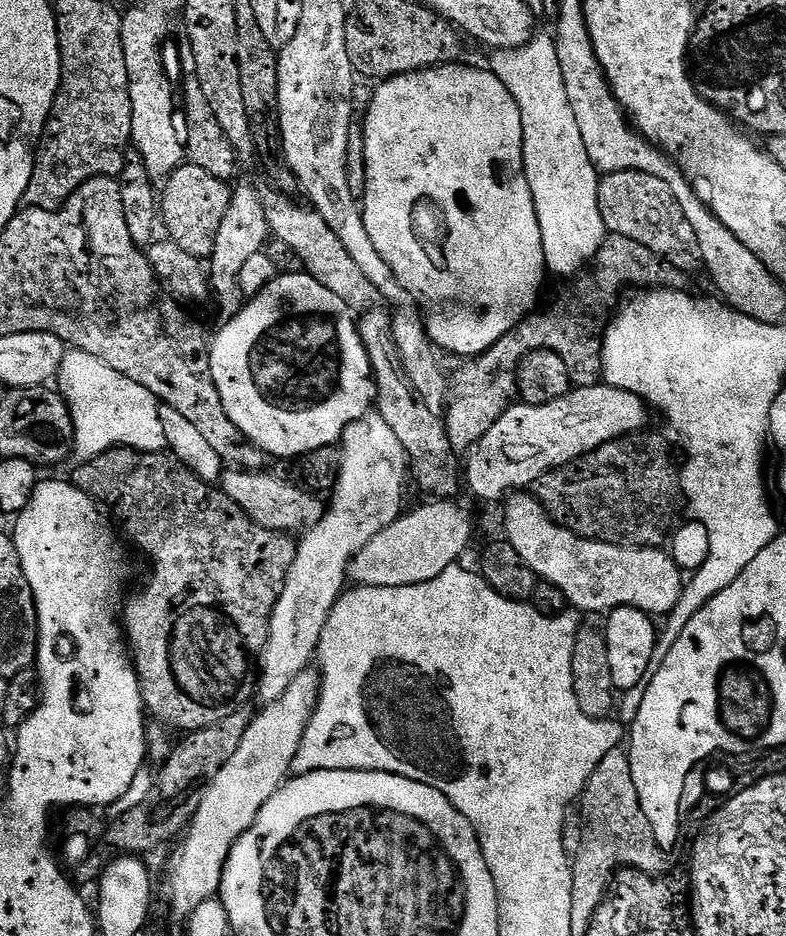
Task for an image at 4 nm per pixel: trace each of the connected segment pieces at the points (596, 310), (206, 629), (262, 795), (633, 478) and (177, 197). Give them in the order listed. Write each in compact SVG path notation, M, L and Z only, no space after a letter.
M609 235L595 258L597 268L589 280L578 281L569 292L562 293L549 304L541 303L487 352L465 363L468 365L461 370L460 377L451 381L448 407L442 417L448 440L457 453L467 453L517 399L516 371L528 352L543 348L559 352L577 388L589 388L601 383L604 374L604 333L617 307L616 299L620 291L624 284L648 284L656 276L655 270L648 268L643 255L645 253L640 245L630 238Z
M109 448L107 452L98 454L93 460L75 465L76 473L70 476L71 483L81 488L87 496L91 496L97 505L103 506L110 513L111 519L118 525L119 531L129 536L146 555L152 559L152 577L148 580L144 592L129 599L122 608L122 628L126 633L126 643L130 649L133 664L136 665L136 677L140 683L140 693L144 699L144 707L149 713L157 716L161 725L169 729L177 728L180 734L197 732L222 718L237 707L236 699L240 696L240 687L248 676L248 652L259 653L268 640L270 618L274 614L274 606L282 594L282 586L286 586L286 578L290 574L290 566L296 557L297 541L287 532L266 530L250 519L245 512L229 500L223 491L216 492L207 480L200 480L188 467L181 464L175 456L164 452L139 452L137 448Z
M312 670L299 672L280 700L264 704L261 712L251 717L246 734L242 734L242 742L238 742L238 750L234 750L230 762L226 762L206 786L186 835L175 845L177 848L168 860L168 869L164 872L164 894L174 915L187 918L199 904L219 893L224 864L234 842L250 830L262 806L266 806L273 793L289 779L319 694L317 673Z
M637 434L611 440L585 456L579 456L560 468L541 476L534 485L534 495L556 524L569 528L587 540L613 544L619 548L660 548L673 531L672 515L678 502L678 472L672 469L668 444L660 436Z
M185 162L163 181L162 191L158 196L158 216L168 227L167 239L176 244L186 254L197 258L211 257L214 242L218 238L218 226L222 226L222 217L232 201L232 188L214 174Z

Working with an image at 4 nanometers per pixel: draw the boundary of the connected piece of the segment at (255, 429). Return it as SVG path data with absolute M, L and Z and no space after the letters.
M303 270L277 275L239 309L241 312L217 334L216 341L211 341L208 361L222 406L240 435L261 453L299 458L319 448L333 447L344 431L369 415L375 405L376 383L359 327L353 319L336 321L328 313L324 299L329 296Z

